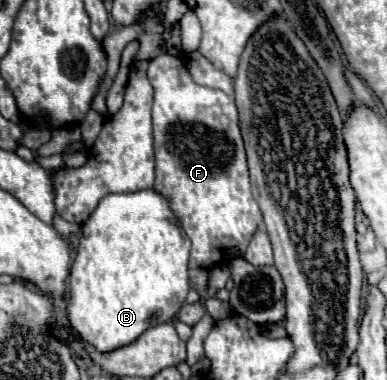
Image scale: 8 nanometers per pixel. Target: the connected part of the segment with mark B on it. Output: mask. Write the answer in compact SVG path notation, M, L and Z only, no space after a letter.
M154 190L108 194L92 212L88 222L84 222L78 252L70 268L70 292L66 302L70 328L74 328L74 332L86 344L92 344L98 352L106 354L136 342L148 328L170 322L190 290L188 256L190 242L184 238L182 228L164 196L156 194Z

